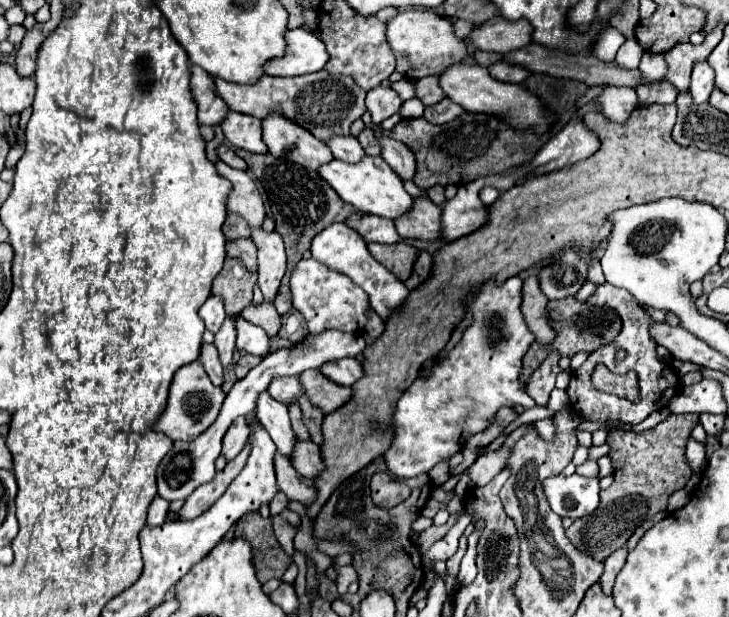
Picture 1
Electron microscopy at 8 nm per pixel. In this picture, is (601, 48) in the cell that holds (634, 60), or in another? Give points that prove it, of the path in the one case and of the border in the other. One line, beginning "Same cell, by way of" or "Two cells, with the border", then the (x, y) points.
Two cells, with the border (615, 61), (618, 50), (624, 45), (624, 42), (627, 39)

